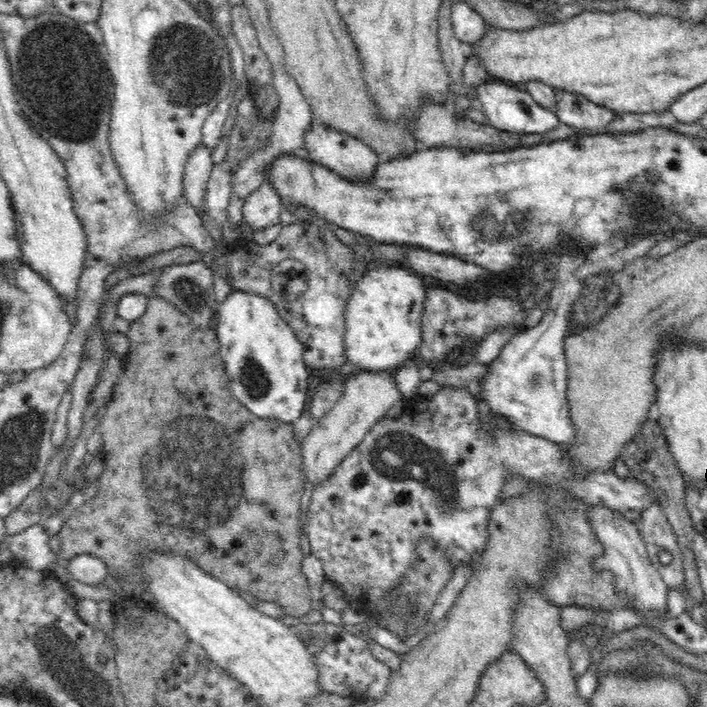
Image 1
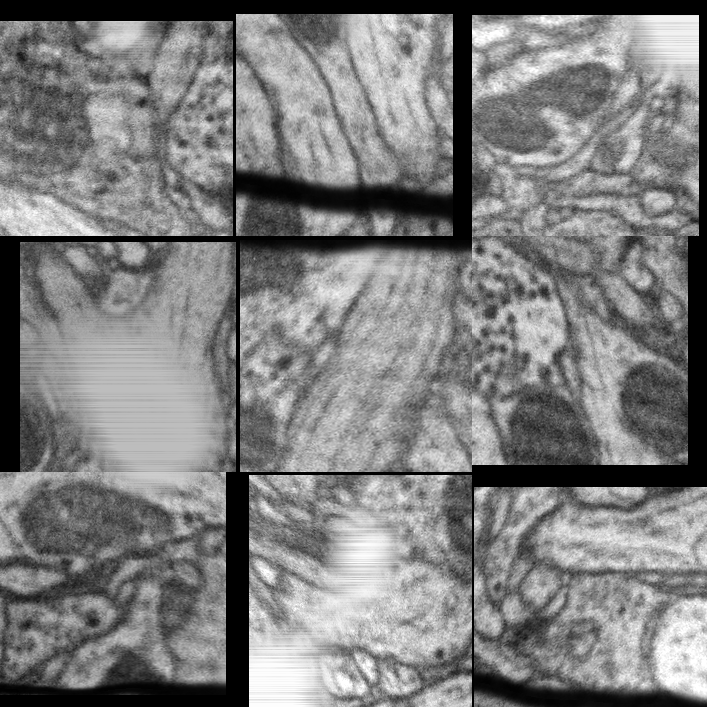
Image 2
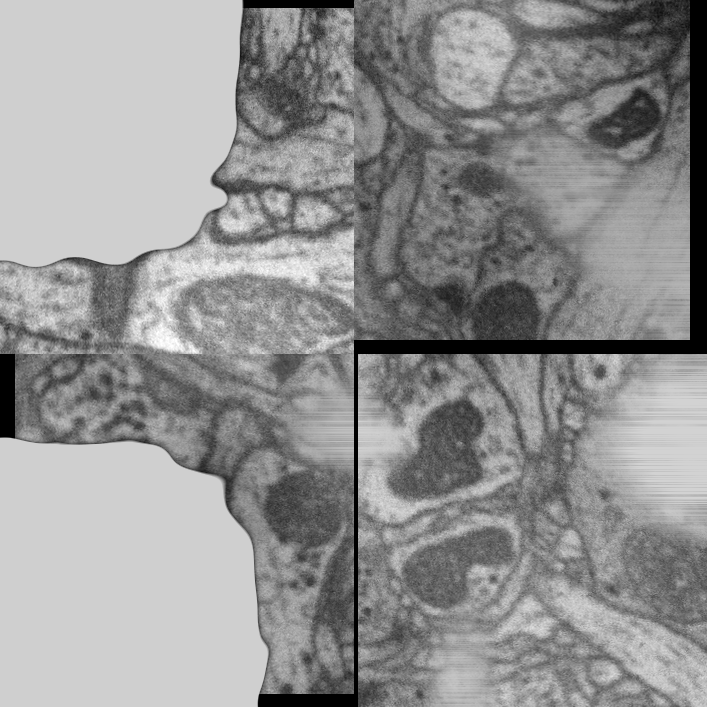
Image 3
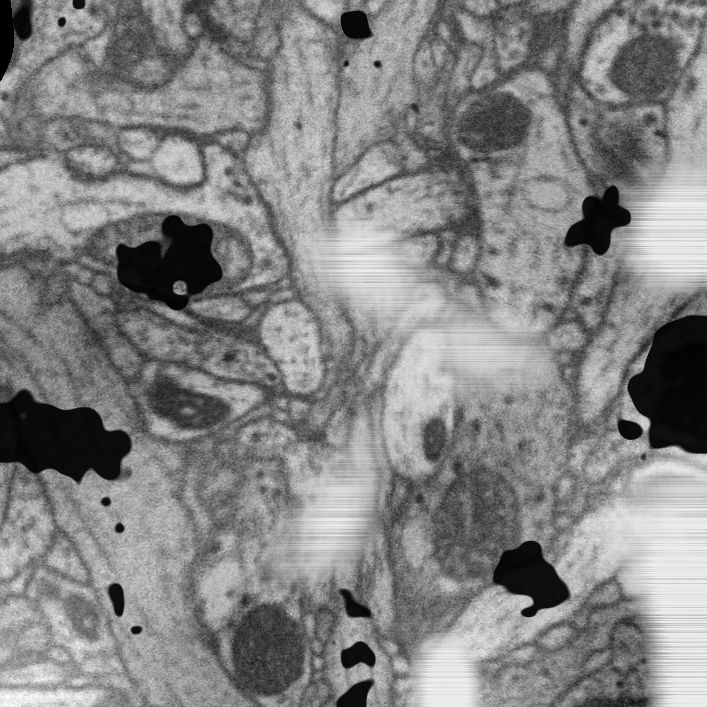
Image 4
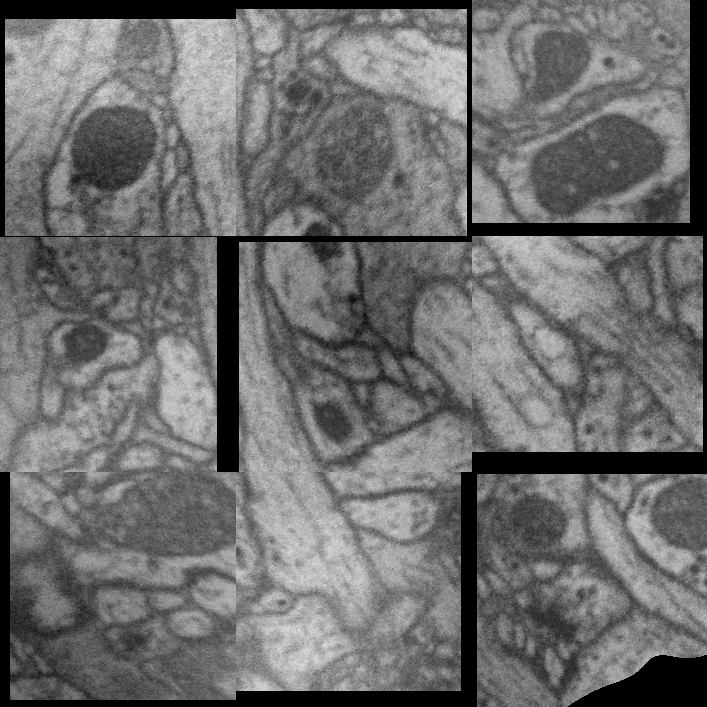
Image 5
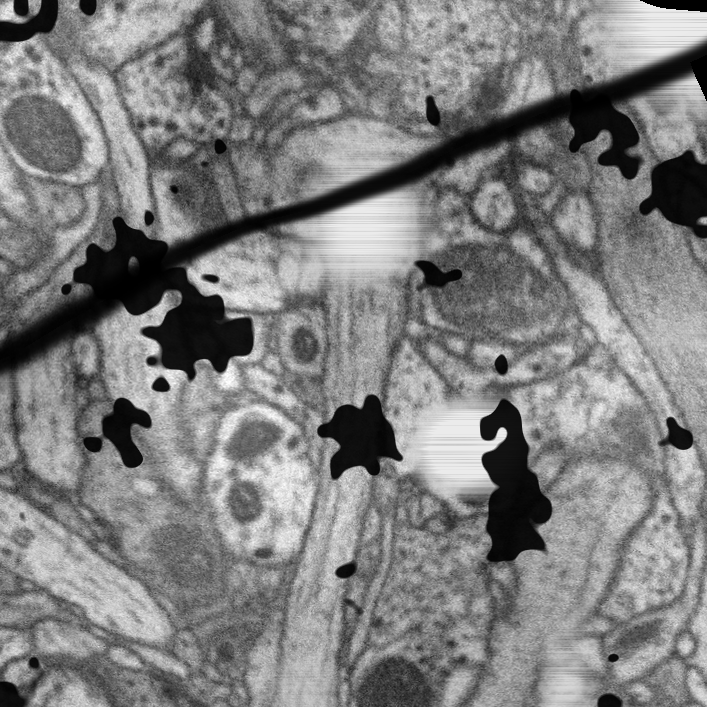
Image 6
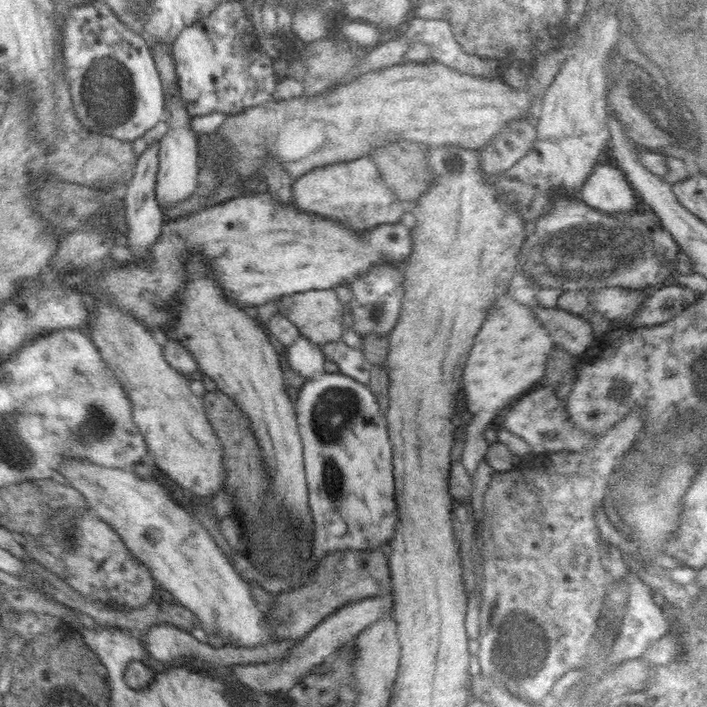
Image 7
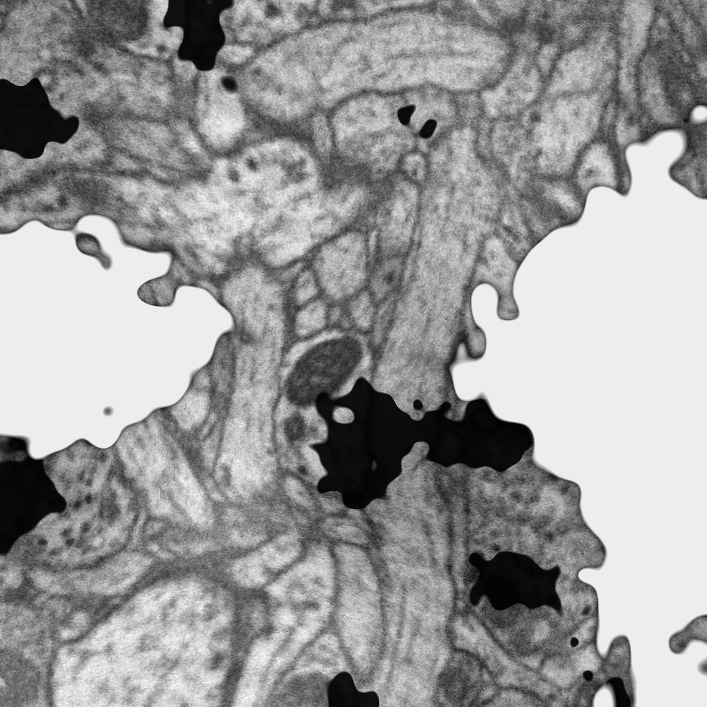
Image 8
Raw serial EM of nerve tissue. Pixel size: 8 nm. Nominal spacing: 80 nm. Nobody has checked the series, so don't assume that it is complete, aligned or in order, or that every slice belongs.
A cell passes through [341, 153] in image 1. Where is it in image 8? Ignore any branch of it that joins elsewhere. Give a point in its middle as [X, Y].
[370, 132]

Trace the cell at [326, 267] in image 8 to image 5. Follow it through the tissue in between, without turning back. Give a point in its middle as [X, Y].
[392, 409]

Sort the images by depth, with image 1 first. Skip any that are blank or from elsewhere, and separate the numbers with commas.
1, 2, 3, 4, 5, 6, 7, 8

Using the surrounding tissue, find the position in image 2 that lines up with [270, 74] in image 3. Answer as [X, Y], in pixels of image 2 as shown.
[308, 530]

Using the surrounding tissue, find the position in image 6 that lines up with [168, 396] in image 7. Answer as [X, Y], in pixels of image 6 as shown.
[51, 396]

